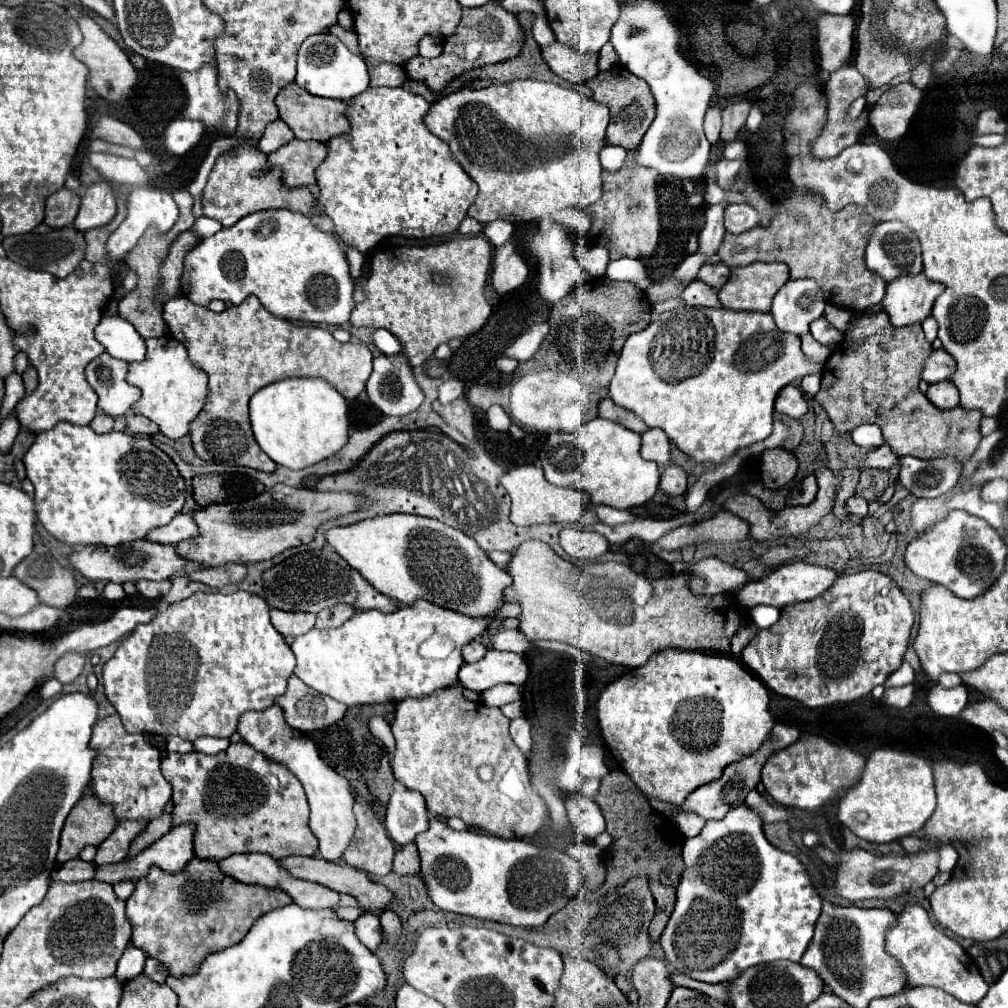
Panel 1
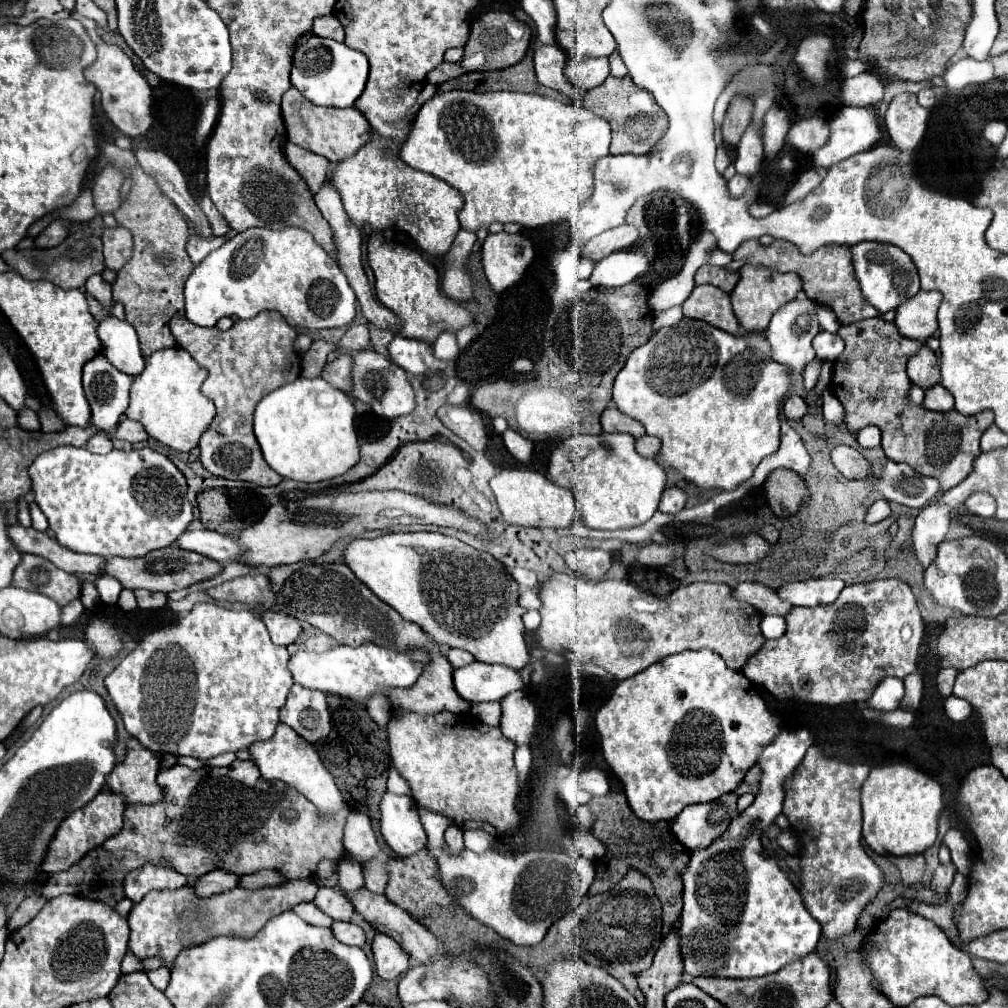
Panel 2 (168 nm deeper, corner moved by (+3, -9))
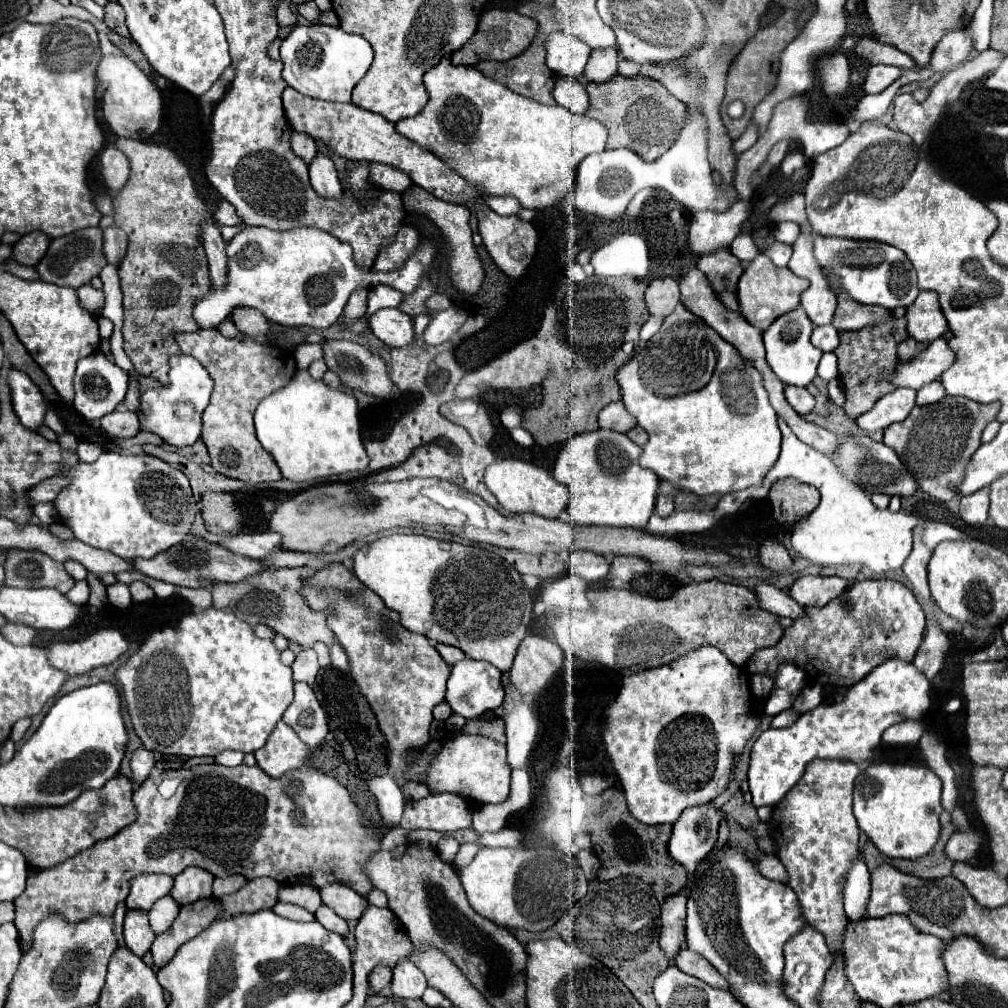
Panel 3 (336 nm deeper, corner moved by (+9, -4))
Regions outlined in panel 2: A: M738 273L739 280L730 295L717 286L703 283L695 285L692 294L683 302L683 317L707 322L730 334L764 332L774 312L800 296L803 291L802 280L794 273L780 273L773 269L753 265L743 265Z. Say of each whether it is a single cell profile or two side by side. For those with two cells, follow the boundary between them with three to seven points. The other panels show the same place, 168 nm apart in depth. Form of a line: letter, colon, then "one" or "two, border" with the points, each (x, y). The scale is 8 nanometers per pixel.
A: two, border (730, 295), (731, 310), (742, 331)

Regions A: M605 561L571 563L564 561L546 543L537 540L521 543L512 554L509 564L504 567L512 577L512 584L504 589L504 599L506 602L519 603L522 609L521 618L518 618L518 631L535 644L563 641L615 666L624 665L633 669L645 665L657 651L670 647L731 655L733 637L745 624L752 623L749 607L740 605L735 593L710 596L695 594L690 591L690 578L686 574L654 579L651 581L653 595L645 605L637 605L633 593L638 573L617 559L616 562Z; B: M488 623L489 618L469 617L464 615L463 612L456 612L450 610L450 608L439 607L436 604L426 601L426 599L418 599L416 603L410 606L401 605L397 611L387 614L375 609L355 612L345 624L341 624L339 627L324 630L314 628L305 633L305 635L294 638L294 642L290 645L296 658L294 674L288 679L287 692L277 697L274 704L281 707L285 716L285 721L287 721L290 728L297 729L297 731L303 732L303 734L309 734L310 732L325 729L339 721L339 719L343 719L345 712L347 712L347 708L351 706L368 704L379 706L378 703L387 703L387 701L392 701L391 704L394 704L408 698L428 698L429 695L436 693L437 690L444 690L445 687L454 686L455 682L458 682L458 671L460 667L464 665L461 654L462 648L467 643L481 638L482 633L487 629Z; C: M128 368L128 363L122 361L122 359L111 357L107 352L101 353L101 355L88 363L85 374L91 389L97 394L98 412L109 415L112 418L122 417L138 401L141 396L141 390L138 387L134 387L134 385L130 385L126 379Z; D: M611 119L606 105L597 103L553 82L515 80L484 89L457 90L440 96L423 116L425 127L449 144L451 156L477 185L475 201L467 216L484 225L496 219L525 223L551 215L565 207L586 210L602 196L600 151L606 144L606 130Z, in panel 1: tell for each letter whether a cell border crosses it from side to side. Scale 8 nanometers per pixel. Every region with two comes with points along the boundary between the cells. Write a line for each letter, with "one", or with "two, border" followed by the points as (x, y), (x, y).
A: one
B: two, border (294, 675), (298, 676), (315, 690), (331, 696), (348, 706)
C: one
D: one

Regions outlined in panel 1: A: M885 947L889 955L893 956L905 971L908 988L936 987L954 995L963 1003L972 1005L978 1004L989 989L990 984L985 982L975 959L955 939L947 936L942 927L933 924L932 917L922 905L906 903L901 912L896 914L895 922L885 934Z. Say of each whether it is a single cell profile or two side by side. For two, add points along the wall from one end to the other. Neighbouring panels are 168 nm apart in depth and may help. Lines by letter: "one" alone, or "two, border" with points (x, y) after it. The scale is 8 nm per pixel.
A: one

